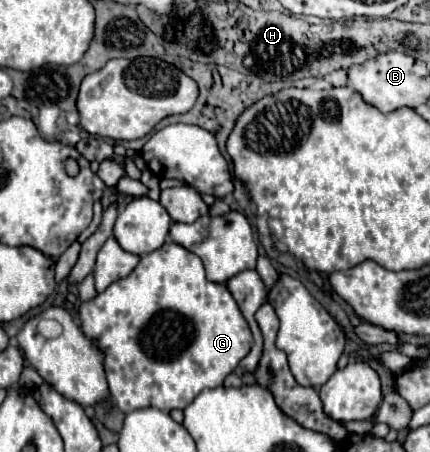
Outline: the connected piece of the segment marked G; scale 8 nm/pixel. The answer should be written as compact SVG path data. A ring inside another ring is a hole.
M165 242L159 250L141 256L129 278L117 280L93 300L81 302L79 318L83 334L91 336L105 352L109 392L125 414L147 406L165 412L185 410L201 390L221 386L253 346L251 330L227 286L209 282L201 258L175 242Z

